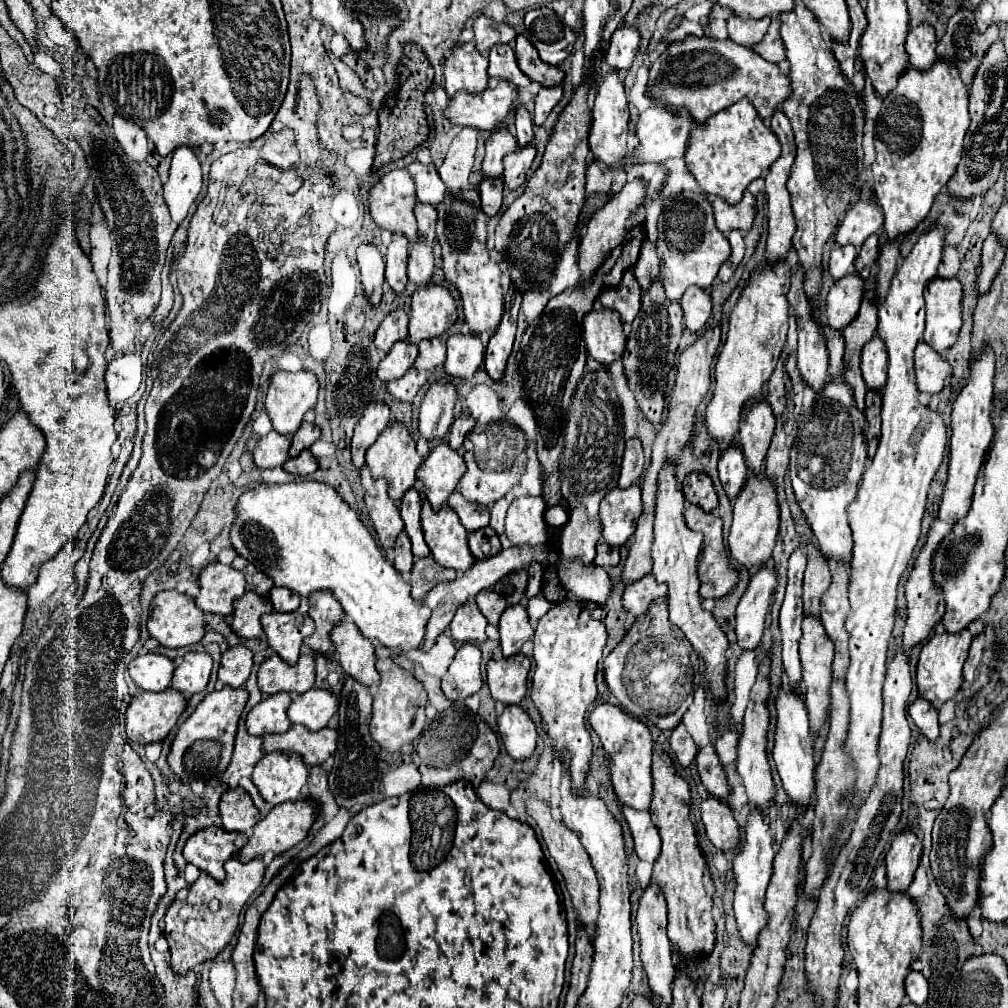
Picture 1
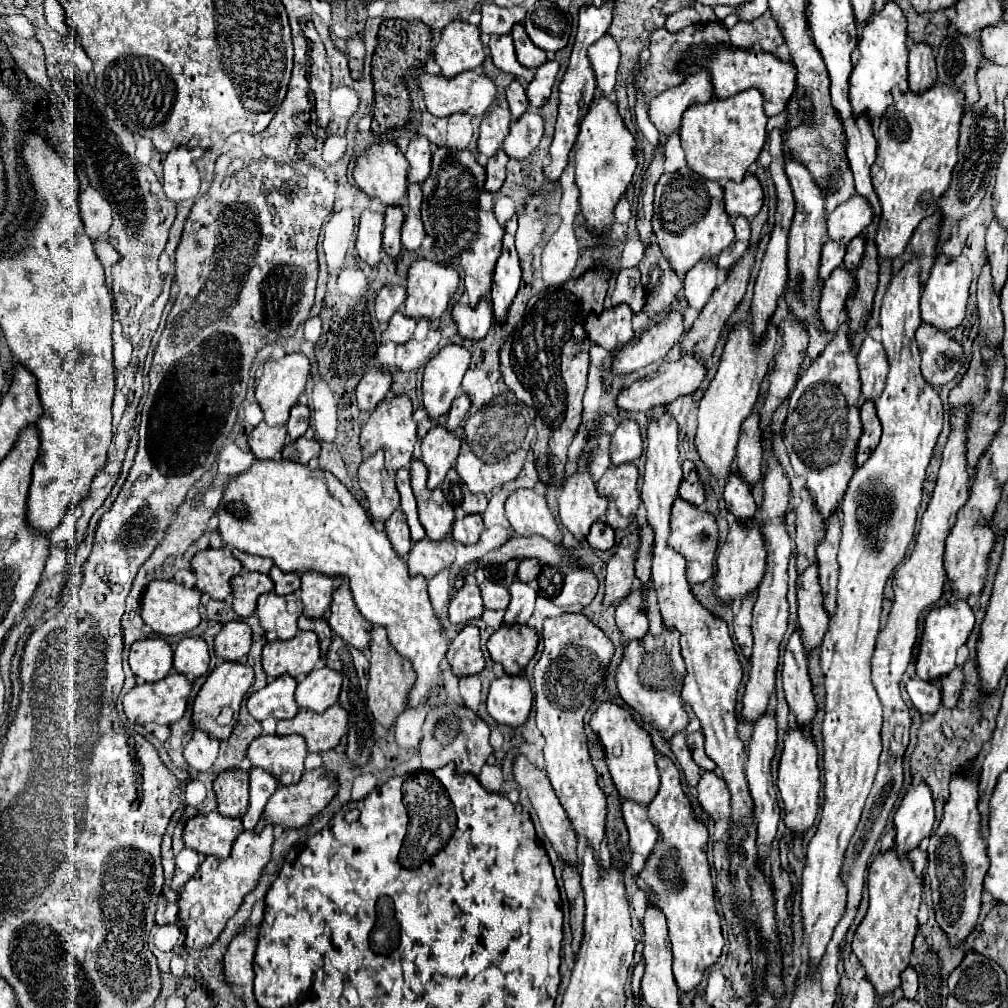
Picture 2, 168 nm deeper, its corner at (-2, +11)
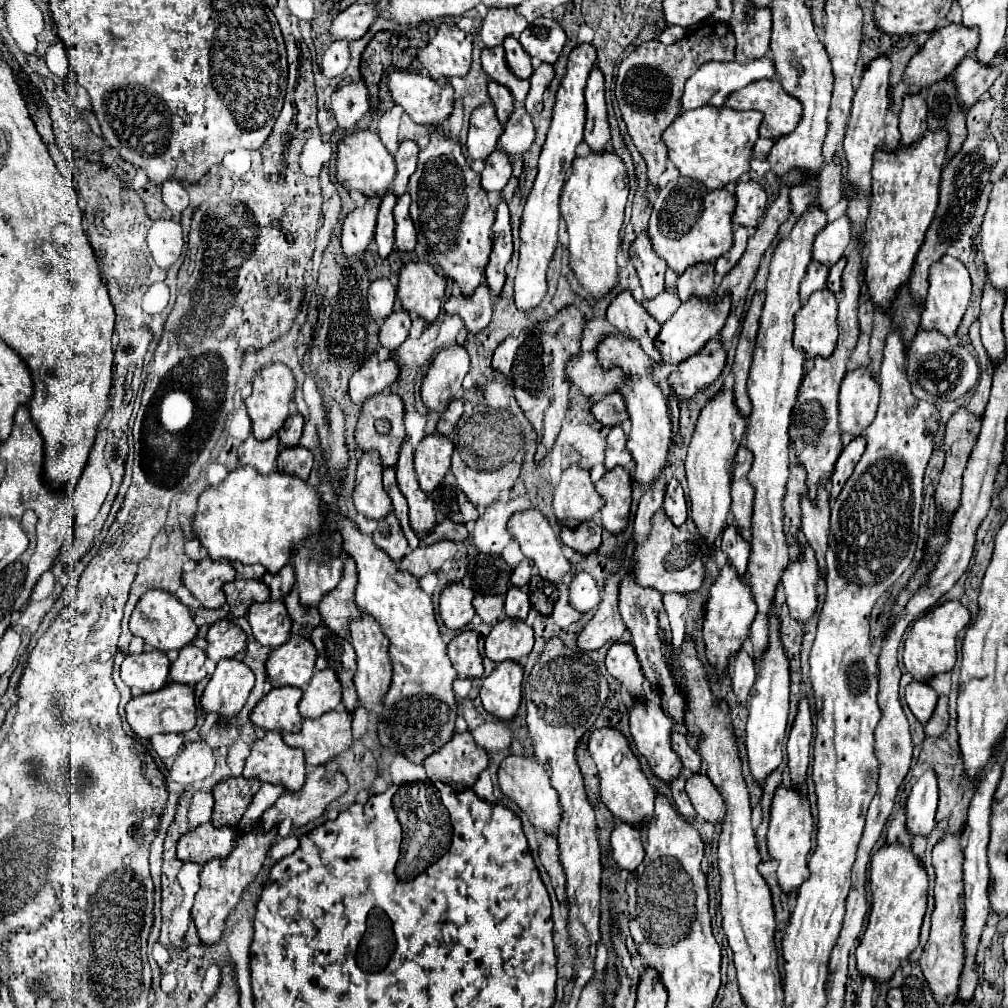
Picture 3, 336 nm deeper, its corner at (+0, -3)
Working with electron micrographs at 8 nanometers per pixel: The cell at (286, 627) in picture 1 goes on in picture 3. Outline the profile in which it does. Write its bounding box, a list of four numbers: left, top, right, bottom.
[248,600,290,648]

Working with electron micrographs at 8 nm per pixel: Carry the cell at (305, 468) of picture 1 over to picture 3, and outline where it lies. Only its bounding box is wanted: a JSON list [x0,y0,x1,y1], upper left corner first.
[278,446,314,480]

